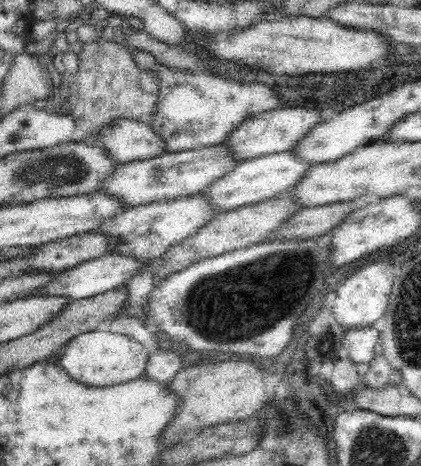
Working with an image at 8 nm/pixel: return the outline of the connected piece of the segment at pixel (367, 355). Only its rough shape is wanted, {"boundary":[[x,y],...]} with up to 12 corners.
{"boundary":[[379,326],[346,331],[345,356],[369,363]]}

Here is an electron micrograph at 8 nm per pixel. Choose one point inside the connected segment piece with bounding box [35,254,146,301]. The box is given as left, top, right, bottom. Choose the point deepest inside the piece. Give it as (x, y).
(96, 277)

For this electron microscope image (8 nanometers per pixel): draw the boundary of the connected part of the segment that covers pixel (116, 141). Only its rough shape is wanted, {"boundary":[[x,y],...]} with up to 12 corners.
{"boundary":[[118,119],[95,143],[118,163],[168,153],[150,123]]}

